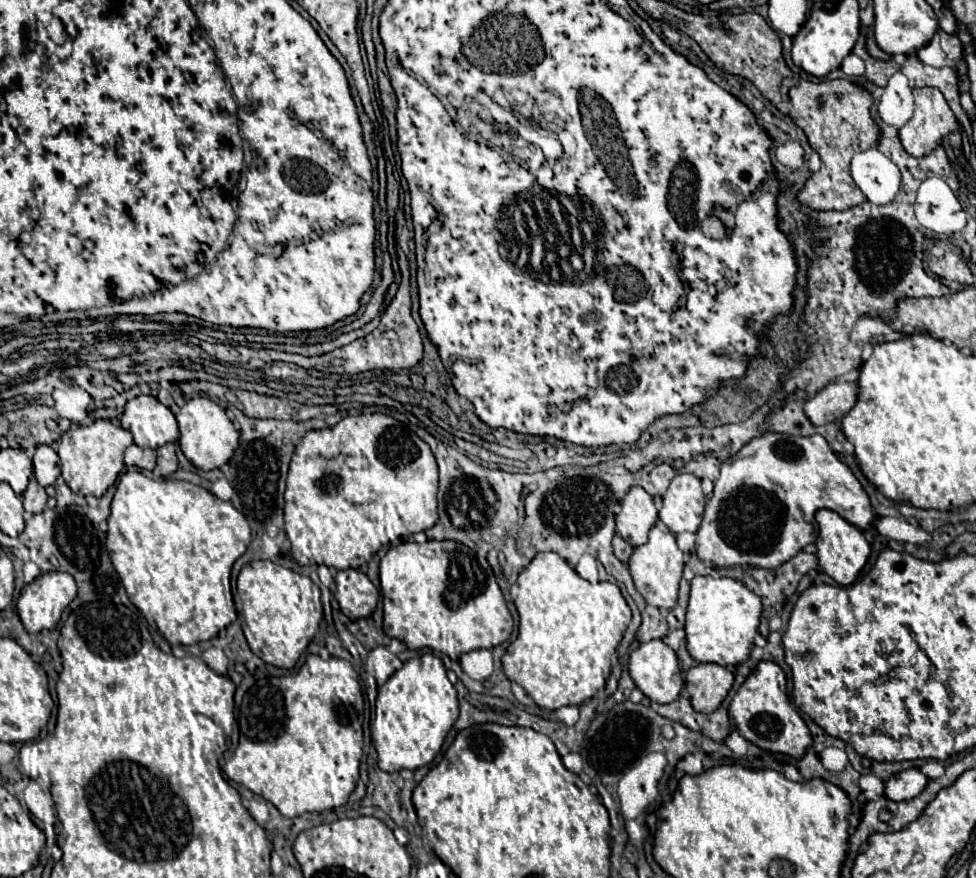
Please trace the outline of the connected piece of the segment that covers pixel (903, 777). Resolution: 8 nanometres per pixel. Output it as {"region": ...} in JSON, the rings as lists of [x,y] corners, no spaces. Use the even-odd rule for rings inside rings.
{"region":[[[910,768],[910,770],[902,770],[898,774],[894,774],[890,780],[886,780],[886,798],[894,800],[894,802],[902,802],[902,800],[910,800],[916,794],[920,794],[924,790],[924,786],[928,784],[928,776],[924,776],[918,768]]]}

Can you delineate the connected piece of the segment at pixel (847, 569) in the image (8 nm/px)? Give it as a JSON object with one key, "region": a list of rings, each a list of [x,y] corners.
{"region":[[[822,508],[822,510],[816,512],[814,518],[816,518],[816,524],[818,524],[818,538],[816,538],[814,544],[818,548],[816,556],[818,556],[818,562],[820,562],[822,570],[830,578],[834,578],[838,584],[850,586],[856,580],[856,576],[860,574],[860,570],[866,564],[866,560],[868,560],[868,554],[870,554],[868,540],[864,538],[860,528],[852,526],[850,522],[846,522],[840,514],[836,514],[832,510]]]}

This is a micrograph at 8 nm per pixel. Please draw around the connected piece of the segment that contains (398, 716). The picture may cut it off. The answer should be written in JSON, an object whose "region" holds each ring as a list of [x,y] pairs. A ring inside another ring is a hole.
{"region":[[[422,654],[406,660],[402,668],[378,688],[376,716],[372,722],[372,742],[378,752],[378,766],[384,772],[398,772],[430,764],[440,752],[456,718],[456,688],[448,680],[442,660],[434,654]]]}

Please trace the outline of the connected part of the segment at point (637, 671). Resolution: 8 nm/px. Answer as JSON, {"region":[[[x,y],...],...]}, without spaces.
{"region":[[[662,640],[640,644],[630,654],[630,676],[634,684],[654,702],[668,704],[680,696],[684,680],[676,652]]]}

